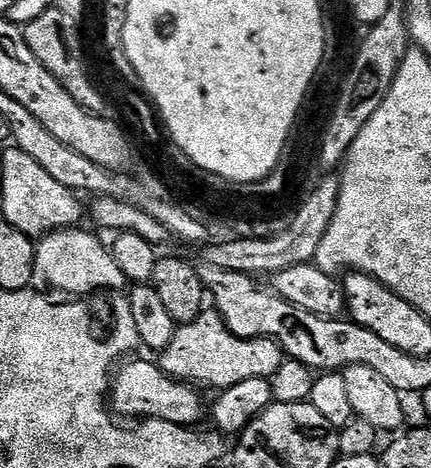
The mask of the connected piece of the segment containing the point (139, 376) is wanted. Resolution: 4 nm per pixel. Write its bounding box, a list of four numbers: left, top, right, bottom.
[111,361,207,428]

